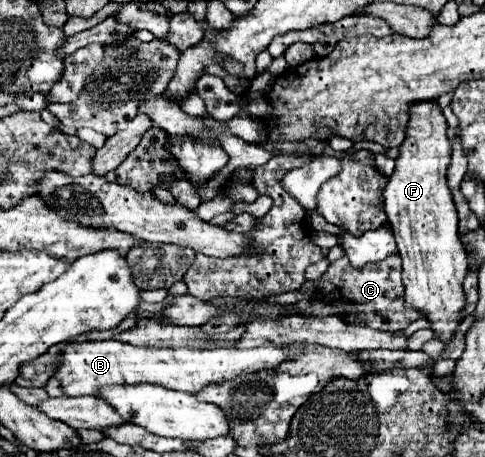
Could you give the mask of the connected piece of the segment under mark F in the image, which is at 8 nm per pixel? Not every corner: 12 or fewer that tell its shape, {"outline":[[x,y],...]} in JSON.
{"outline":[[410,106],[384,190],[406,308],[448,342],[468,274],[448,124]]}

